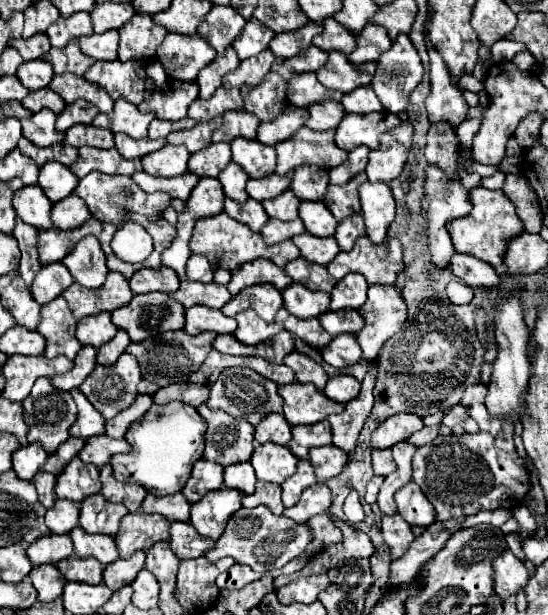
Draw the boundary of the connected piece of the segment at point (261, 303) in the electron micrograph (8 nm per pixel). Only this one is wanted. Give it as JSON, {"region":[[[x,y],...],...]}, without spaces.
{"region":[[[257,284],[257,286],[249,286],[243,288],[243,292],[239,292],[237,296],[233,296],[233,300],[229,300],[221,312],[225,316],[235,316],[243,310],[255,310],[263,320],[271,322],[275,320],[277,310],[283,306],[281,300],[281,292],[271,286],[271,284]]]}

